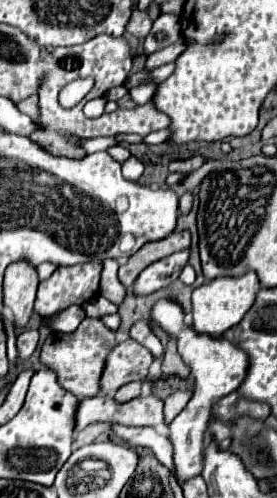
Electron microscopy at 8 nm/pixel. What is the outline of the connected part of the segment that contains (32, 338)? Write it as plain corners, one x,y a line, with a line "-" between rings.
26,330
26,332
22,332
22,334
18,336
16,344
18,344
20,360
26,360
28,356
32,356
32,352
34,352
36,346
38,346
38,338
40,338
38,330

